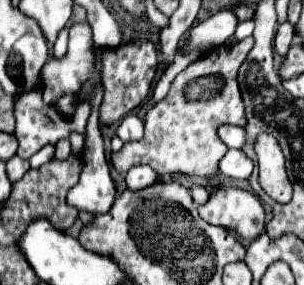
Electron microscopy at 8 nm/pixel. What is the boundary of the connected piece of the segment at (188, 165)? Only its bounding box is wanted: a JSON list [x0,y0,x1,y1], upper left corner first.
[111,38,253,178]

